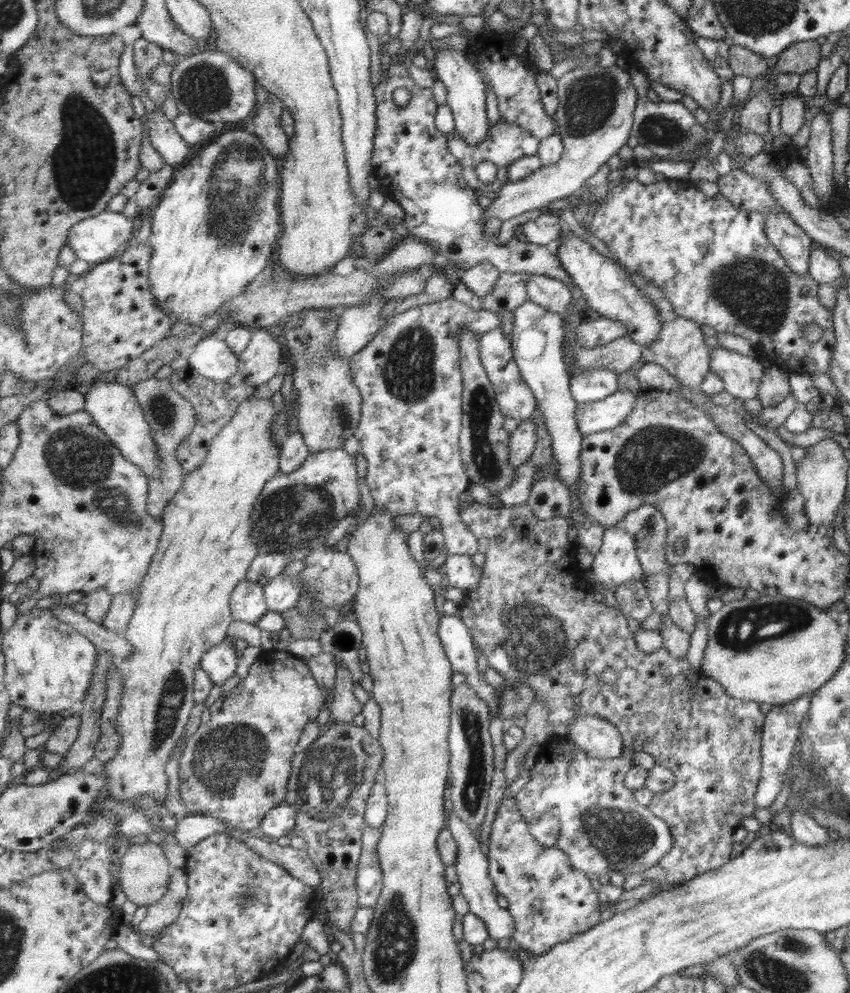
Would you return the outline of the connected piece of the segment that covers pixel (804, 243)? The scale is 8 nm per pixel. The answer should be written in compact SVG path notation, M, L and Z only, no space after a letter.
M765 216L765 238L775 247L787 266L800 277L808 275L807 257L812 240L788 216Z

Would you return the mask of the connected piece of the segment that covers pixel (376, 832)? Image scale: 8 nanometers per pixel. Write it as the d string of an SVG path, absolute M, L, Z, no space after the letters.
M367 824L364 828L364 847L360 858L357 886L359 886L360 906L375 908L384 885L384 872L378 858L378 845L382 829Z

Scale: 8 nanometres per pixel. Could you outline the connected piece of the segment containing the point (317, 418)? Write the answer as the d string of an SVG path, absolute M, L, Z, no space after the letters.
M316 308L295 313L282 327L293 364L293 388L298 396L299 429L312 453L341 448L360 426L364 397L352 376L352 358L332 350L339 317L317 319Z

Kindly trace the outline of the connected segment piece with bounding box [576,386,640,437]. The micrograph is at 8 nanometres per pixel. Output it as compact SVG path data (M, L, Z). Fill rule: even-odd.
M621 386L619 391L615 391L606 399L601 399L595 402L578 403L576 417L580 431L586 437L589 434L617 428L617 426L624 423L628 416L635 410L639 394L640 390L631 394L629 391L625 391L625 388Z

